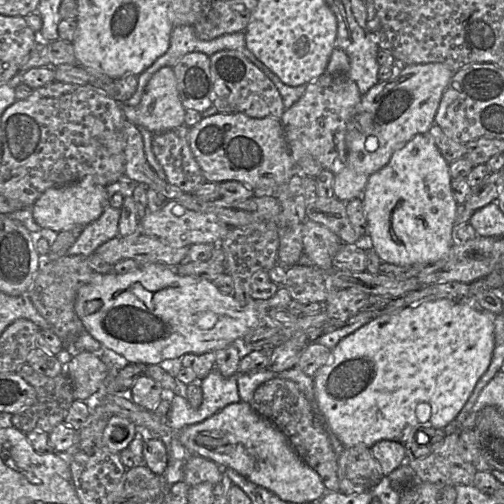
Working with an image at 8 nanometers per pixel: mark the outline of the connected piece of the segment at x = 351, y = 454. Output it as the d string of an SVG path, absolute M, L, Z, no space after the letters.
M365 445L344 447L338 455L339 492L345 495L364 493L382 479L378 461Z

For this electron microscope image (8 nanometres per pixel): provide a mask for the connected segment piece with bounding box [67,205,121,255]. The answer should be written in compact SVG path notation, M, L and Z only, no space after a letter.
M107 205L101 215L86 225L74 243L68 248L67 255L88 255L104 242L118 235L120 208Z

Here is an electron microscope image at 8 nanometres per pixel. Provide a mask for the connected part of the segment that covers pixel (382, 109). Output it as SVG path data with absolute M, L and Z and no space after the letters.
M442 63L406 65L398 77L378 82L362 97L360 103L352 111L352 117L348 122L347 165L341 172L334 174L333 191L337 199L348 202L357 197L361 198L368 178L373 173L384 167L392 155L414 136L429 132L435 122L435 115L443 93L453 74L454 72Z

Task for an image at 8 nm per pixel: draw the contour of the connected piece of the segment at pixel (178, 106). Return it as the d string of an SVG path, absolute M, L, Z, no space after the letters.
M163 67L155 72L146 85L139 104L135 107L121 104L121 109L128 121L153 134L163 133L185 124L186 109L181 103L173 68Z

